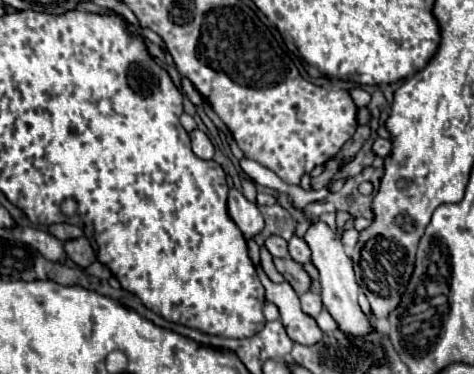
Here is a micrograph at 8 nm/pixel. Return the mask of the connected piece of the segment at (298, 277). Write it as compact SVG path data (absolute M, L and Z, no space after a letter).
M274 258L274 266L284 276L284 280L296 290L298 296L302 296L310 288L310 276L292 258Z

